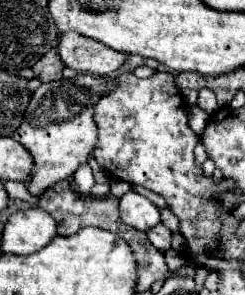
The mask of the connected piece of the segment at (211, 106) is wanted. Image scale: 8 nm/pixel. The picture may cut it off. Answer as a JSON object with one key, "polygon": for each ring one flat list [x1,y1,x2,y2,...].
{"polygon":[[203,88,203,90,199,90,199,98,197,98,197,106,199,108,203,108,207,114,213,114,213,112,217,112,217,100,215,100,215,94,211,92,211,90,207,90,207,88]]}

